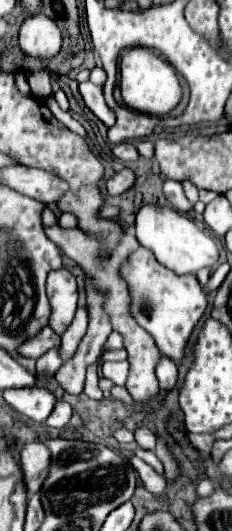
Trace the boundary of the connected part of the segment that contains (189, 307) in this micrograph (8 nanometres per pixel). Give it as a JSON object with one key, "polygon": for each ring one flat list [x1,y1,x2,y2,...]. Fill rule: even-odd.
{"polygon":[[139,247,123,261,121,277,129,287,133,319,137,319,137,323,155,339,163,355,171,357,173,361,181,361,187,341,207,307,207,297,199,281,195,281,193,275,175,275,145,247]]}

